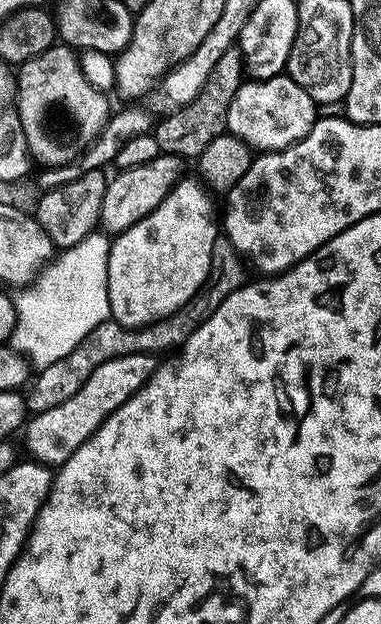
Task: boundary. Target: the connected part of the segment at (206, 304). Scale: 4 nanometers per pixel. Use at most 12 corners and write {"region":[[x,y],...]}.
{"region":[[218,236],[203,287],[179,311],[140,329],[99,323],[24,394],[30,414],[71,399],[95,367],[180,350],[246,268]]}

